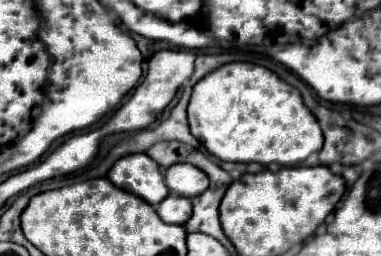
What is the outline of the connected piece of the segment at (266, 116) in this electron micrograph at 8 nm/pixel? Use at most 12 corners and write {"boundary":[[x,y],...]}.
{"boundary":[[230,62],[194,86],[194,138],[292,166],[324,142],[300,92]]}

